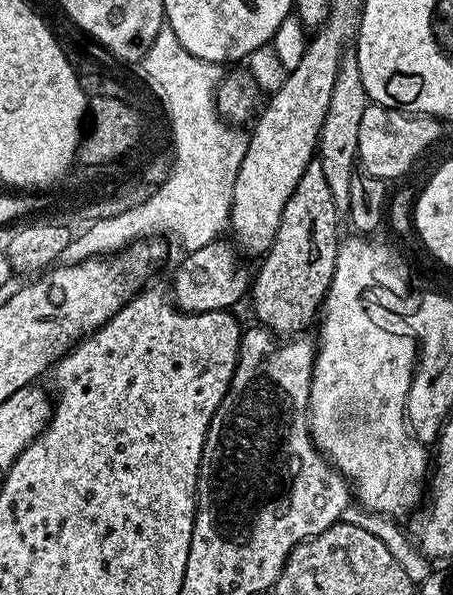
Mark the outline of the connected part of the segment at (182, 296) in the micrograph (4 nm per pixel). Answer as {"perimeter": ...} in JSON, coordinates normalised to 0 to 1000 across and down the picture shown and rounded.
{"perimeter":[[[499,400],[472,402],[461,412],[444,412],[444,418],[411,424],[395,442],[395,450],[386,455],[386,471],[373,481],[382,508],[397,523],[424,523],[426,526],[457,526],[461,523],[499,523],[517,518],[517,509],[528,501],[543,497],[550,489],[550,455],[528,444],[528,435],[519,430],[521,417],[508,407],[499,408]]]}

